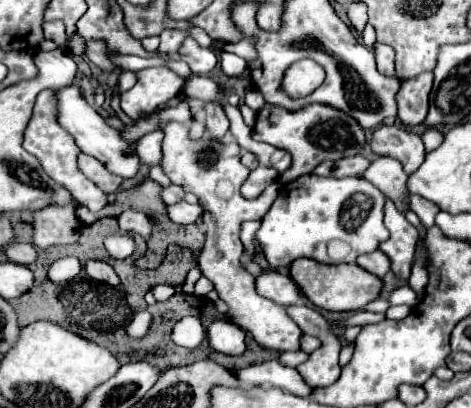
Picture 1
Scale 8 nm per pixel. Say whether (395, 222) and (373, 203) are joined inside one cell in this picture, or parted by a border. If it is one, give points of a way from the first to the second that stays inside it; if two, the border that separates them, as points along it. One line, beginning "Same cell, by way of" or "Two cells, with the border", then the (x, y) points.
Two cells, with the border (379, 249), (379, 245), (389, 238), (389, 230), (386, 228), (386, 225), (383, 221), (384, 206), (387, 202), (387, 199)

